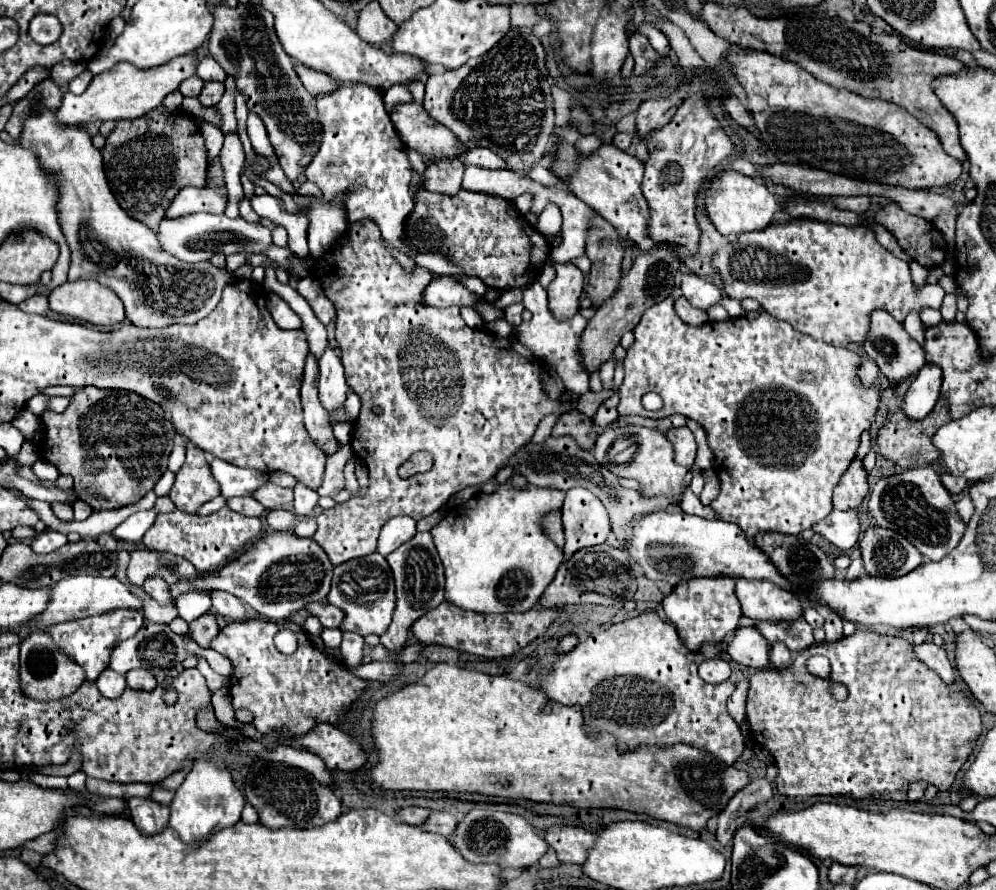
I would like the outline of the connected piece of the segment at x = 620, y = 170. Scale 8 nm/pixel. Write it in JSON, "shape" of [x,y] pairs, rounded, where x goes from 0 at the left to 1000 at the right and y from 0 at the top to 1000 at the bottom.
{"shape":[[[563,157],[563,166],[559,166],[559,184],[555,184],[555,193],[561,200],[567,200],[573,196],[571,211],[573,216],[591,229],[597,238],[601,238],[607,247],[611,247],[623,265],[632,265],[636,274],[640,274],[642,281],[652,281],[658,276],[656,270],[652,270],[648,261],[650,252],[650,229],[644,220],[644,202],[646,202],[646,182],[630,171],[623,171],[621,166],[615,166],[613,162],[605,162],[599,171],[595,171],[589,178],[583,178],[583,173],[577,169],[575,162],[569,157]]]}

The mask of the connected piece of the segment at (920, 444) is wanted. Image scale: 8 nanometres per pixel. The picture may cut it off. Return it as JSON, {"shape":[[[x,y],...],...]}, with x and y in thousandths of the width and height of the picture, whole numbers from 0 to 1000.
{"shape":[[[943,449],[939,454],[939,461],[929,470],[925,472],[923,476],[917,476],[915,472],[909,472],[909,467],[905,467],[905,458],[901,458],[887,476],[887,481],[883,483],[883,490],[881,490],[881,501],[883,501],[883,508],[891,515],[891,517],[897,517],[899,521],[903,521],[907,528],[909,526],[921,526],[921,524],[931,524],[933,519],[941,517],[943,515],[943,508],[941,503],[937,503],[935,499],[935,490],[941,481],[945,481],[947,476],[951,476],[955,470],[953,470],[953,463],[949,463],[949,452]]]}

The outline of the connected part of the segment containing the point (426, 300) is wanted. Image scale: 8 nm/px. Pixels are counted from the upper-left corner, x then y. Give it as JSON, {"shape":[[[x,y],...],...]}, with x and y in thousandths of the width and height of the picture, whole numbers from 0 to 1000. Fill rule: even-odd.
{"shape":[[[443,310],[435,312],[423,330],[423,344],[449,346],[449,344],[475,344],[479,330],[467,326],[457,312]]]}

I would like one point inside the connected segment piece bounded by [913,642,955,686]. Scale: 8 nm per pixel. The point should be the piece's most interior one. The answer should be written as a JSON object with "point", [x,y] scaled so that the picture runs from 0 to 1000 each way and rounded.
{"point":[939,738]}

